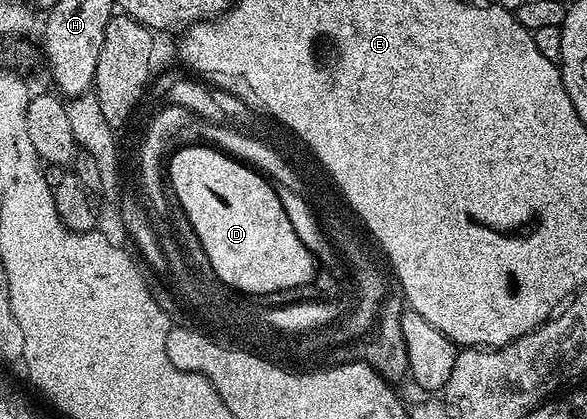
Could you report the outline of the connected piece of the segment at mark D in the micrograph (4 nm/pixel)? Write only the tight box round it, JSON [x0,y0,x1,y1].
[169,147,317,295]

